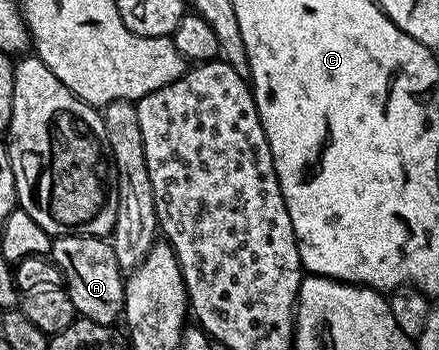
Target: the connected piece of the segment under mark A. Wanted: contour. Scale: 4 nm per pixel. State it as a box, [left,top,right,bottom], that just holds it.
[48,234,126,327]

